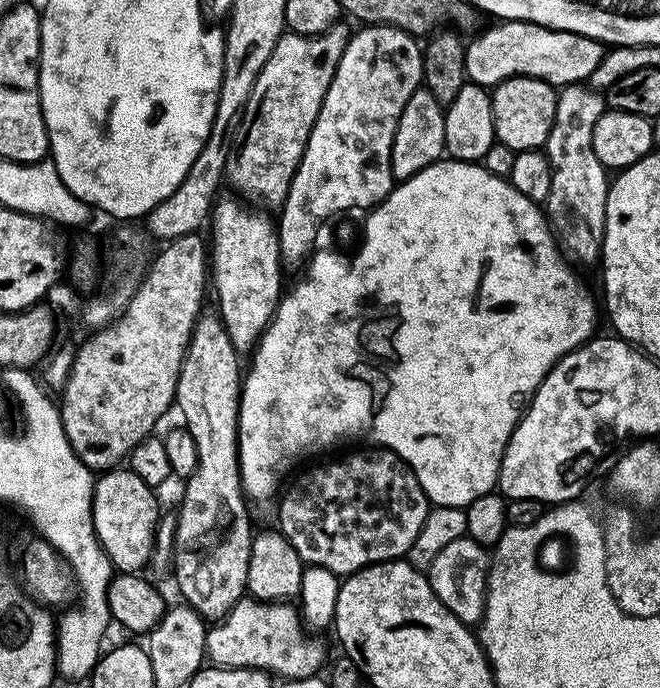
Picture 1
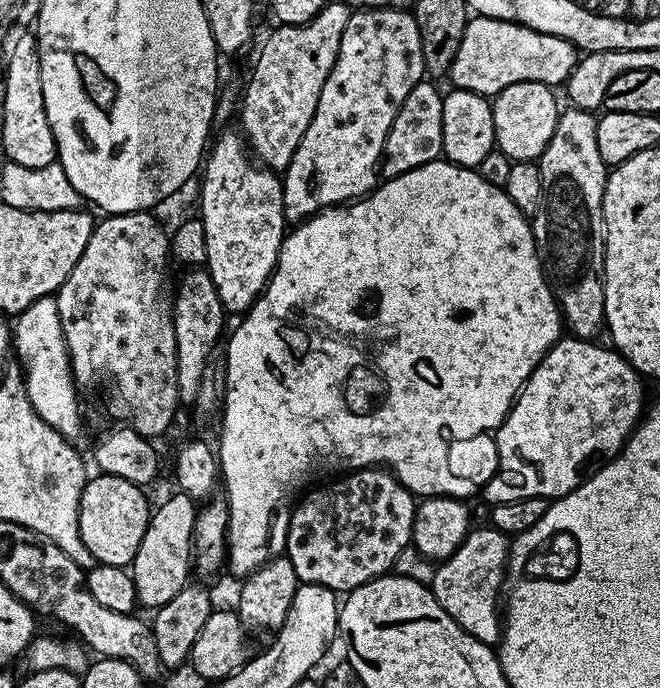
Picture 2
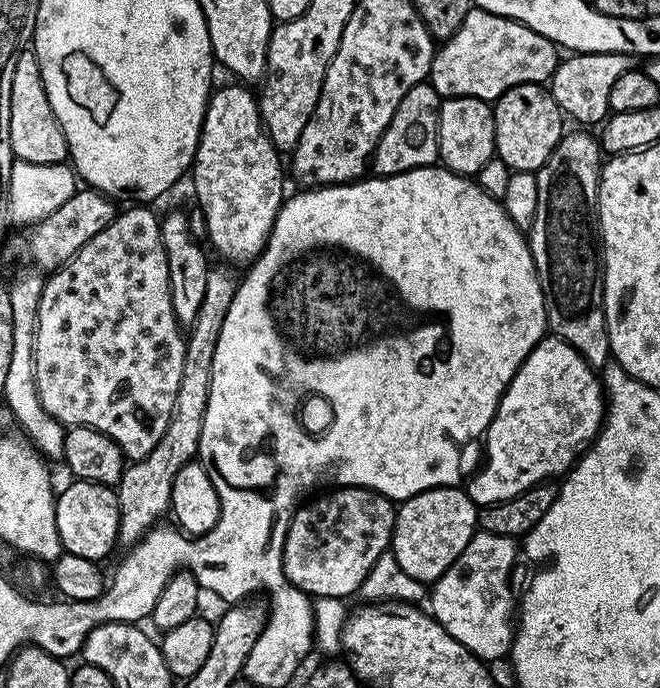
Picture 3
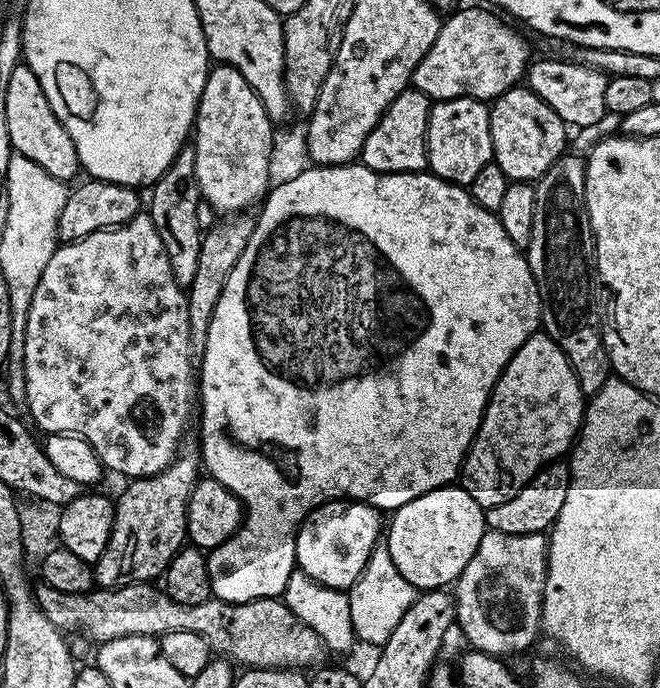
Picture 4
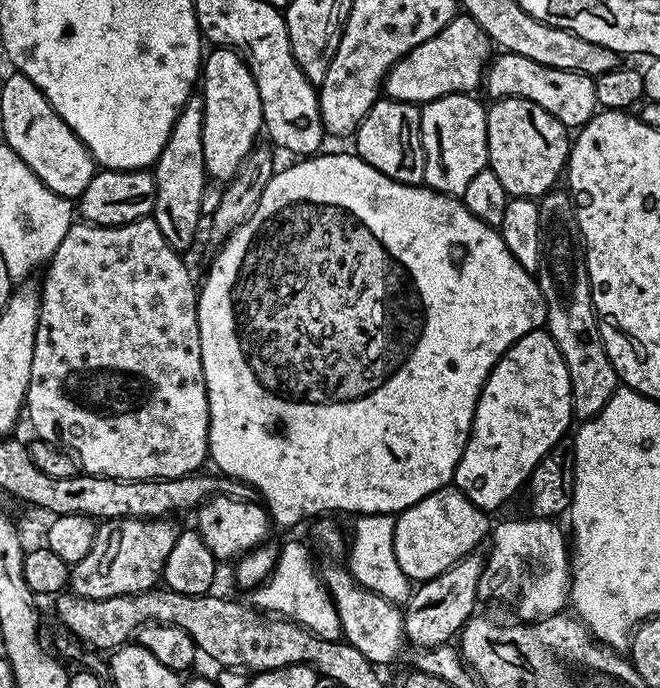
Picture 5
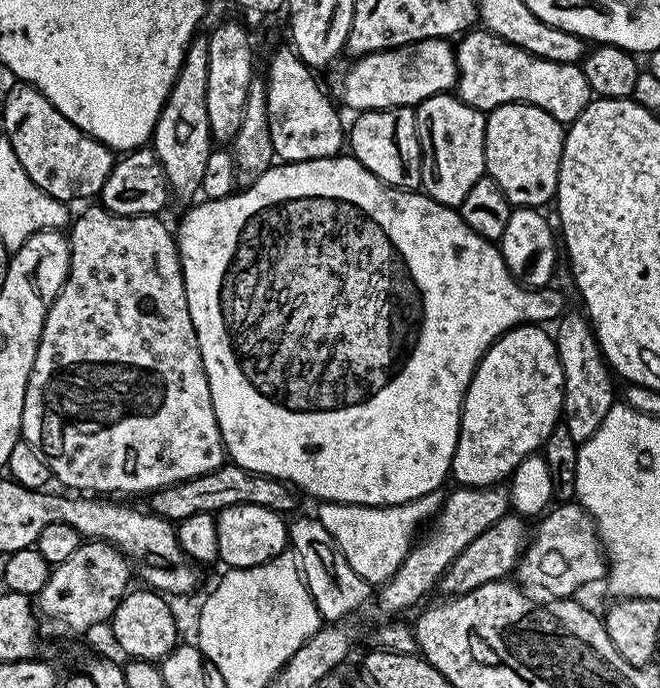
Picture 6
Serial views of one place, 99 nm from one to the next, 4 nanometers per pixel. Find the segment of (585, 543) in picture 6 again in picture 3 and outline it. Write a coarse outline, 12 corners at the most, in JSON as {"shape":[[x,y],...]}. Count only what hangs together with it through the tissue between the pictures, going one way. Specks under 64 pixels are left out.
{"shape":[[477,531],[430,615],[485,662],[514,643],[517,541]]}

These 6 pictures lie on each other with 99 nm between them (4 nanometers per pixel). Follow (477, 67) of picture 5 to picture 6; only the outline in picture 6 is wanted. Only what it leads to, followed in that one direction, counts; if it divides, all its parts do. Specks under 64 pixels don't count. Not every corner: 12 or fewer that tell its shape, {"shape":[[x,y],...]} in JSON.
{"shape":[[435,36],[351,62],[357,113],[415,106],[456,87],[456,50]]}

